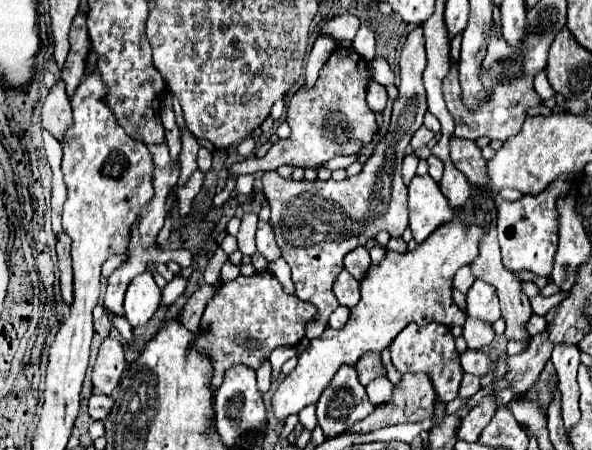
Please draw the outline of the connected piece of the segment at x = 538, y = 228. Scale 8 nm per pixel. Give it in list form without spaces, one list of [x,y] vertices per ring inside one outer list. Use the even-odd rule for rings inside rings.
[[[563,175],[561,179],[553,181],[537,197],[525,195],[519,201],[501,201],[499,203],[499,207],[497,207],[497,233],[499,233],[503,265],[509,271],[529,269],[539,277],[547,277],[551,273],[553,257],[557,253],[557,243],[559,243],[555,199],[569,191],[571,181],[575,181],[575,175]]]

